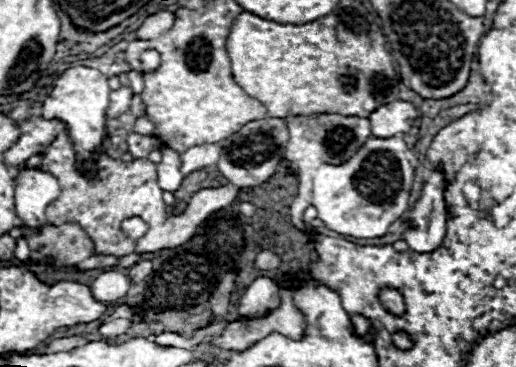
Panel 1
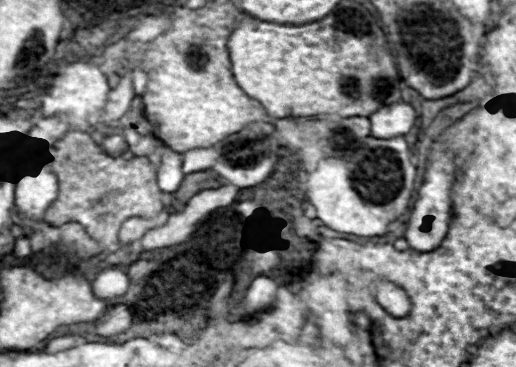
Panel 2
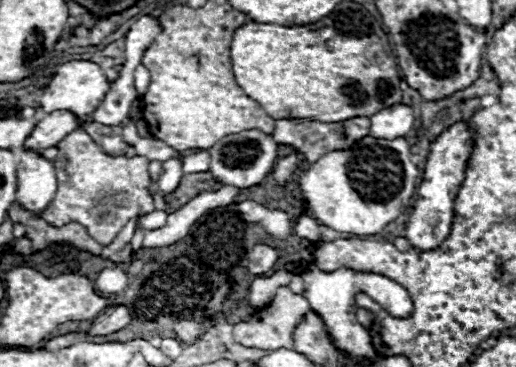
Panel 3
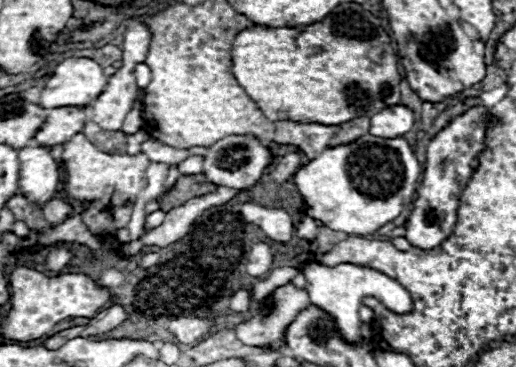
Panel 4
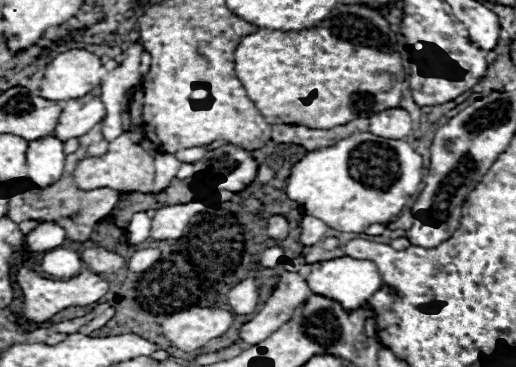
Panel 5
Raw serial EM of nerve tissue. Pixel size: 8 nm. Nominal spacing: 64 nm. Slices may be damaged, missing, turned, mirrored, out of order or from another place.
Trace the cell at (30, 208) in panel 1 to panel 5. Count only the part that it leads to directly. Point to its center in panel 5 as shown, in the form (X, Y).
(45, 161)

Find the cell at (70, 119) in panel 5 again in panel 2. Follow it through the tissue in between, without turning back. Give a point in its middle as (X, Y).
(48, 130)

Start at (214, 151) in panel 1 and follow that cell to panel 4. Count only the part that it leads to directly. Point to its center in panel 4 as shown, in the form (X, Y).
(194, 165)

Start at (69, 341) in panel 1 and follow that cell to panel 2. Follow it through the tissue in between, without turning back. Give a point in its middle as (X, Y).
(64, 343)

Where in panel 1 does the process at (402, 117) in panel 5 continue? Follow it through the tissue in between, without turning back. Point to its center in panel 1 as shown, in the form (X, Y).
(387, 121)

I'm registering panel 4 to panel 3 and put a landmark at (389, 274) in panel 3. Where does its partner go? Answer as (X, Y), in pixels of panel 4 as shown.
(389, 274)

